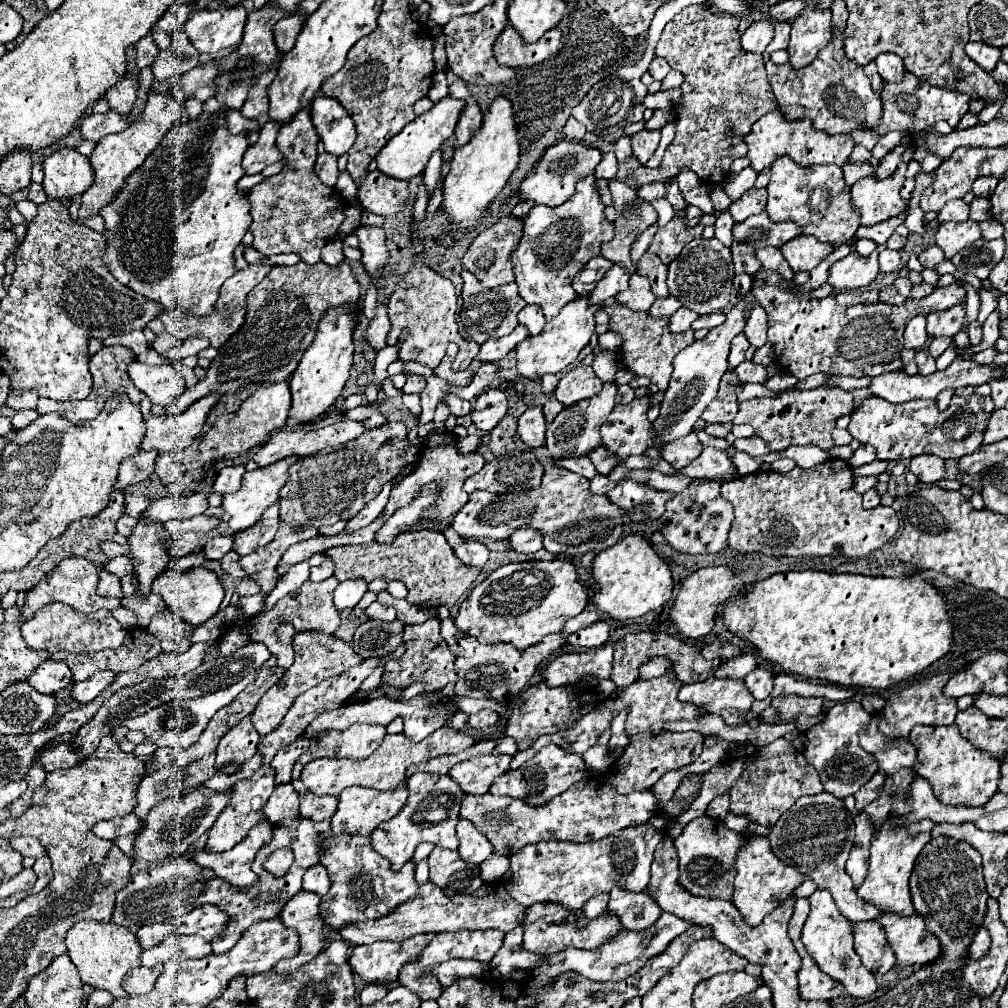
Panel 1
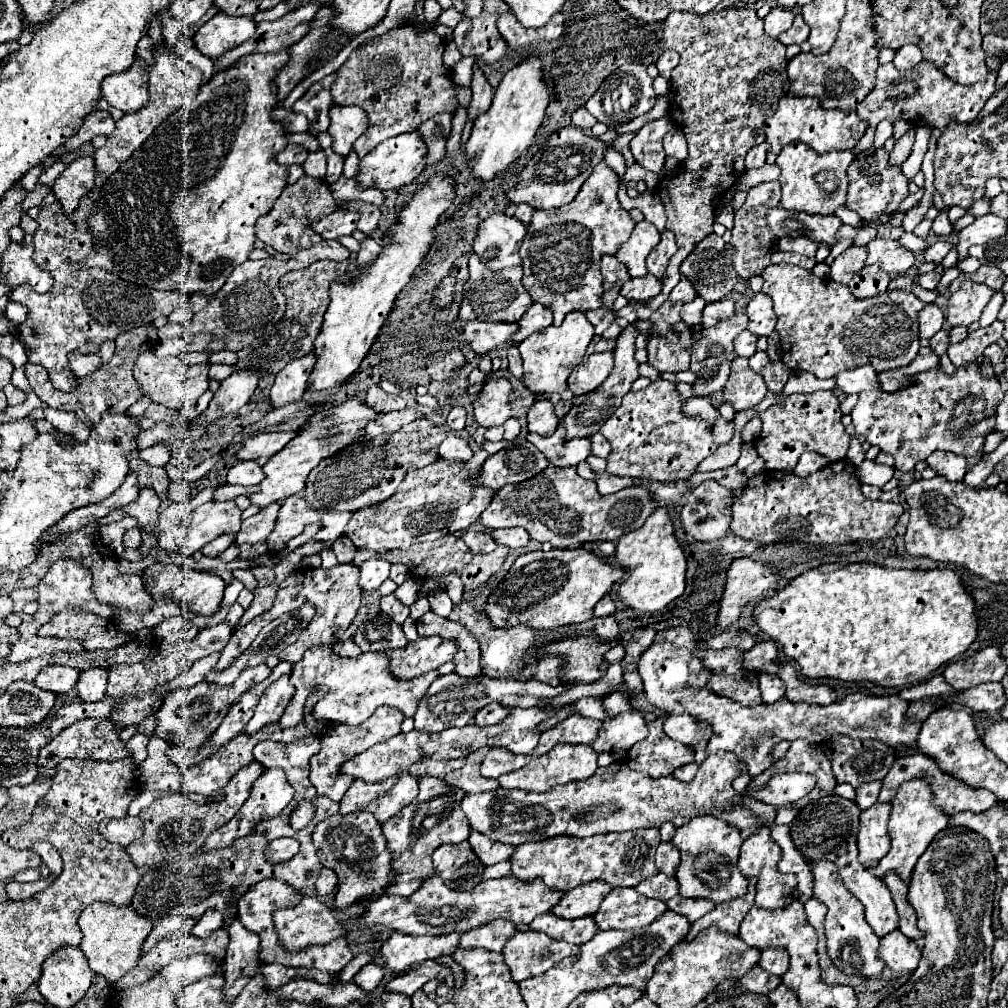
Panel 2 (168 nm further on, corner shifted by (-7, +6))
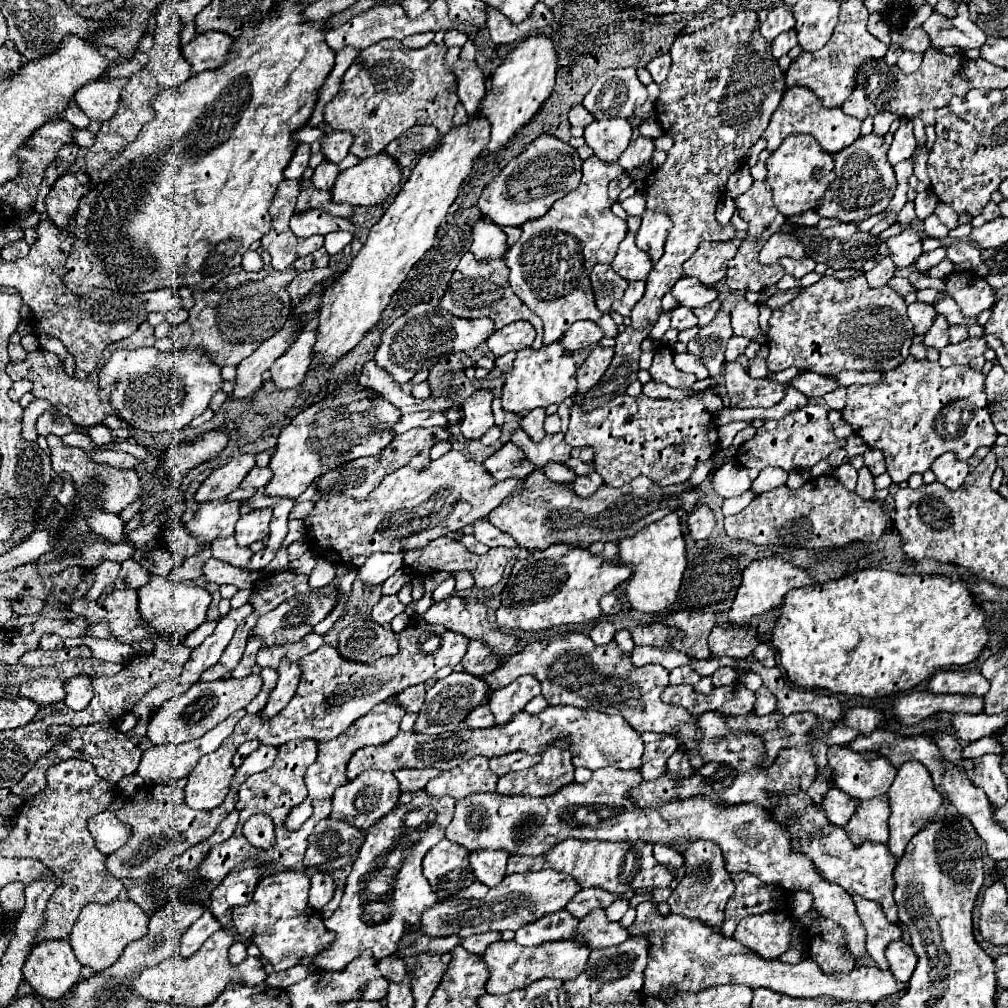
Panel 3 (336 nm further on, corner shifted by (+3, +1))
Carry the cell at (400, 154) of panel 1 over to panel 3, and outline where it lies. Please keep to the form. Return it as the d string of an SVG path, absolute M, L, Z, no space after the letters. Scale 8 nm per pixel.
M388 153L362 159L358 165L342 171L334 183L332 199L348 205L382 203L402 179L402 167Z

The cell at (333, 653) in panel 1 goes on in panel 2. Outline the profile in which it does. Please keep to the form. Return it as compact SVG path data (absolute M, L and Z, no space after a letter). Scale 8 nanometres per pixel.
M328 644L308 650L304 658L296 662L292 668L290 680L296 686L296 694L290 700L286 712L282 714L280 726L290 728L302 722L306 694L316 684L324 684L328 688L328 696L324 696L314 706L314 712L312 712L320 720L332 720L332 722L354 726L354 724L362 724L378 706L384 706L384 704L398 708L404 716L412 716L418 708L418 702L430 688L430 684L438 678L438 672L434 670L430 674L422 674L420 678L412 678L412 680L396 680L396 678L390 678L390 672L386 668L388 668L388 660L382 652L366 652L358 658L340 658L332 652Z

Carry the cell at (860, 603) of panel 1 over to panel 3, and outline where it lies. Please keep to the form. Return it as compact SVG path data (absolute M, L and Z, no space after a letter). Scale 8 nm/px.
M862 569L850 575L844 575L842 579L834 579L828 583L816 583L816 585L808 585L808 587L800 587L800 589L792 589L786 593L784 603L780 607L780 615L770 631L770 641L772 645L778 649L780 653L780 663L786 669L790 681L798 687L806 687L806 689L814 689L814 687L822 687L834 693L846 693L846 695L862 695L862 697L884 697L890 693L898 693L898 691L908 691L916 685L920 685L922 681L930 679L934 675L934 671L942 669L942 667L952 667L952 665L968 665L972 663L978 653L984 649L986 641L988 641L988 631L984 627L984 613L980 611L980 607L974 603L972 595L966 589L966 583L956 579L956 577L944 577L944 575L900 575L900 573L892 573L892 571L882 571L882 569Z

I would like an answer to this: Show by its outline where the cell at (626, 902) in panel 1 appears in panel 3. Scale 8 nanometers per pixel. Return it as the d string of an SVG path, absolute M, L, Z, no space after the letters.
M596 909L588 913L584 919L580 919L578 933L584 937L590 949L620 945L630 937L630 931L626 927L606 919L604 909Z

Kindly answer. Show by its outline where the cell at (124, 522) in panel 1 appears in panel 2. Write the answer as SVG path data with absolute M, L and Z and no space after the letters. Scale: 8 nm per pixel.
M132 528L124 534L124 548L140 548L140 544L142 544L140 528Z

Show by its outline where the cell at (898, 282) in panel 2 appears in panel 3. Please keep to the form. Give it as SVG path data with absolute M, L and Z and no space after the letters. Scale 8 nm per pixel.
M892 277L890 279L890 283L888 283L888 287L890 289L894 289L894 291L898 291L900 295L906 295L906 293L910 293L910 291L914 291L914 287L910 285L910 281L906 279L906 277Z

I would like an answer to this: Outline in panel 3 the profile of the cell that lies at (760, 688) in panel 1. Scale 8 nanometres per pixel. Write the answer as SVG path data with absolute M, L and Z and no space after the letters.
M760 687L756 691L756 703L754 703L754 711L758 715L766 715L766 713L772 713L776 709L776 697L774 693L768 689L768 687Z

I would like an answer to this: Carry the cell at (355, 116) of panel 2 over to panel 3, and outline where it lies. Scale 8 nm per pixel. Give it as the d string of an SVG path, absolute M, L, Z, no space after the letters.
M324 131L320 143L322 143L322 153L328 161L332 163L340 163L346 155L348 155L348 149L354 141L354 135L348 133L348 131Z

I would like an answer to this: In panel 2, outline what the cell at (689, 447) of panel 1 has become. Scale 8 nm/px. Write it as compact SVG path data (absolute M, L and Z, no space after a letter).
M654 380L646 390L642 392L628 392L622 398L620 408L600 426L600 434L610 442L612 452L606 458L608 466L606 472L614 476L628 476L628 478L646 478L646 480L658 480L658 482L676 482L676 480L688 480L696 466L710 456L718 446L712 438L712 422L690 418L682 412L682 406L686 400L676 392L676 386L668 380Z

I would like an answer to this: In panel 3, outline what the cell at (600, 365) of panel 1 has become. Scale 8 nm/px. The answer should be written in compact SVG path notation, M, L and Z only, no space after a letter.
M590 157L582 163L582 173L584 175L582 175L582 181L580 181L576 191L572 191L564 199L556 201L544 217L532 219L532 221L522 225L522 237L510 247L510 251L504 259L506 265L510 267L510 285L512 285L514 293L544 323L544 345L560 339L566 331L566 323L572 324L580 320L596 322L596 325L604 331L604 337L616 337L618 335L618 325L612 321L612 317L608 313L602 313L596 307L588 275L596 263L614 259L614 255L618 251L618 243L624 239L624 235L628 231L626 221L616 217L610 211L612 201L608 199L608 193L606 193L608 183L622 173L622 167L612 167L612 165L600 163L600 159L596 159L596 157Z

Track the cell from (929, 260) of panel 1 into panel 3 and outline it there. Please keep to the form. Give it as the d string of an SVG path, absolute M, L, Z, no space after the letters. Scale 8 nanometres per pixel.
M938 247L934 251L928 251L928 253L922 253L918 259L916 259L916 269L920 273L928 273L934 265L938 265L942 259L946 257L946 249L944 247Z

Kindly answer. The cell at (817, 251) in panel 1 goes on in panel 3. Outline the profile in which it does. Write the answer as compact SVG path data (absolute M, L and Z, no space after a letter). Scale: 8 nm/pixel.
M776 233L768 239L768 243L762 247L758 261L762 265L772 265L776 263L780 257L792 257L792 259L802 259L804 257L804 249L800 247L800 243L796 243L796 239L792 235L784 235L784 233Z

